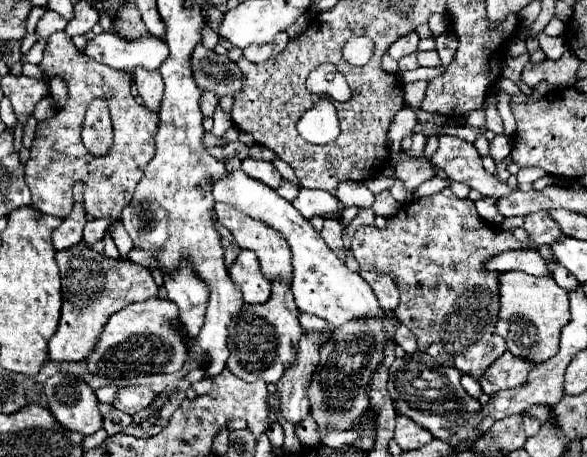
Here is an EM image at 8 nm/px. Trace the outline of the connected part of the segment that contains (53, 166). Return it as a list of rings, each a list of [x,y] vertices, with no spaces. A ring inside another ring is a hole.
[[[57,32],[49,38],[39,68],[49,80],[59,76],[67,82],[69,100],[67,106],[63,110],[57,110],[51,120],[41,122],[37,126],[37,136],[31,146],[31,158],[25,166],[25,182],[29,184],[33,196],[31,208],[41,214],[64,219],[72,210],[73,184],[83,182],[87,214],[97,218],[119,216],[123,206],[127,206],[133,198],[145,162],[153,158],[153,134],[159,126],[157,114],[137,104],[137,100],[131,96],[129,74],[93,62],[93,58],[85,58],[85,54],[77,54],[77,48],[73,46],[71,38],[63,32]],[[95,98],[105,98],[109,102],[115,134],[111,150],[103,156],[93,156],[81,142],[83,116],[87,106]]]

